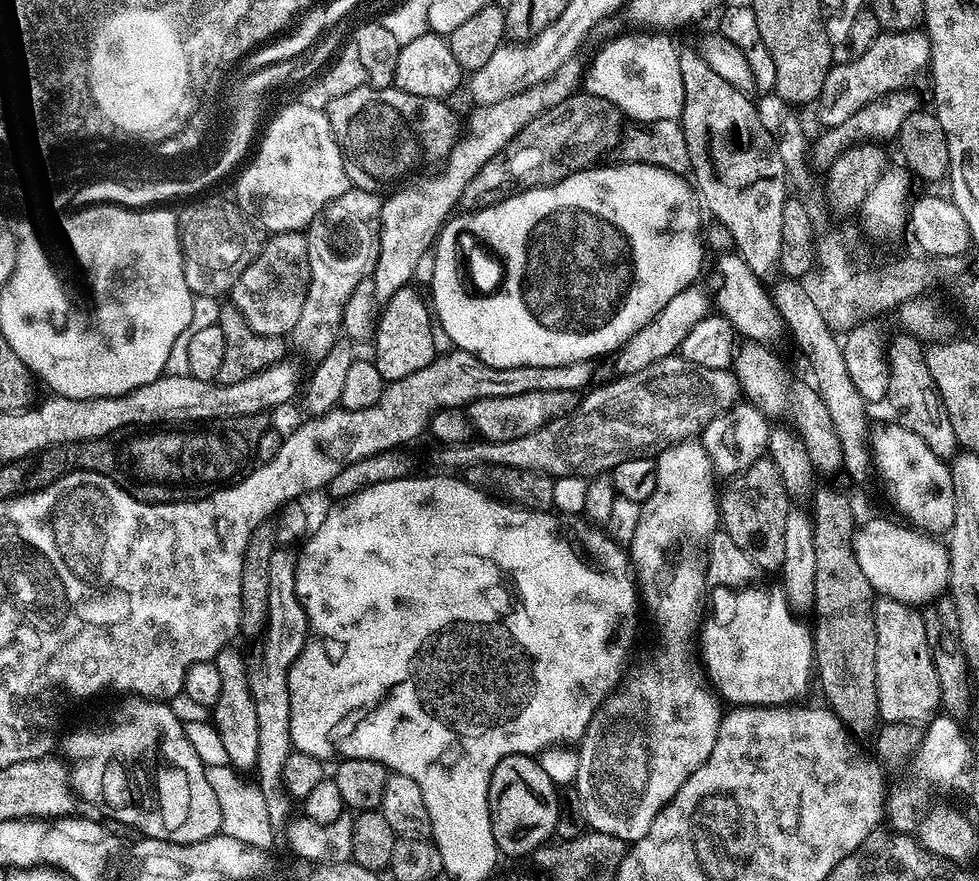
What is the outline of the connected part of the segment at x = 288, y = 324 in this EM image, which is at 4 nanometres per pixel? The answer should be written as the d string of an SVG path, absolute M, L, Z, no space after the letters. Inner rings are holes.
M301 232L273 233L240 273L234 303L256 333L289 335L302 314L309 290L310 262L307 237Z

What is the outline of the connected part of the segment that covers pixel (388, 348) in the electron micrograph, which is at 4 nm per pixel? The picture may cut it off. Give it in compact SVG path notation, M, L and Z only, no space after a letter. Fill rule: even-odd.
M405 286L399 289L395 295L387 299L388 306L383 307L382 313L376 321L376 356L374 362L378 366L378 374L382 374L385 382L406 378L423 367L430 366L438 353L435 350L433 335L431 334L431 322L434 319L429 305L412 289Z

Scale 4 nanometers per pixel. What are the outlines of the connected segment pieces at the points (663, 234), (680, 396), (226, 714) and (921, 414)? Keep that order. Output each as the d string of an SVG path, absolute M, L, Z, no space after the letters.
M623 162L617 163L617 168L603 168L603 166L597 166L594 169L583 169L581 172L575 172L570 174L564 180L558 181L557 184L548 184L544 188L530 188L527 192L515 193L510 198L497 199L495 202L478 208L478 212L462 214L462 236L472 236L472 242L474 246L487 246L489 244L490 255L494 258L494 262L498 264L498 270L500 270L500 276L498 276L498 282L484 290L476 284L474 276L472 276L472 268L468 270L468 306L470 306L470 312L474 316L474 324L468 324L468 326L446 326L444 329L450 334L453 345L461 352L469 352L470 355L476 356L484 363L488 363L494 368L512 368L512 367L560 367L566 366L570 363L578 363L580 361L595 361L595 356L604 356L607 352L616 354L621 351L631 339L632 336L638 334L640 330L646 327L652 320L655 320L658 315L664 310L667 304L675 295L683 293L688 290L688 287L695 282L700 276L700 267L704 264L704 240L700 237L700 208L702 209L701 201L698 199L698 192L691 183L688 184L684 181L685 177L678 172L671 172L665 168L659 168L658 166L650 166L649 164L625 164Z
M679 354L618 379L602 388L593 387L580 408L563 422L547 424L534 435L497 440L500 448L484 448L481 464L504 460L502 466L535 470L553 478L603 476L622 462L632 458L650 460L673 444L699 437L710 422L731 413L737 407L736 399L742 396L735 371L695 364Z
M225 646L217 654L215 663L218 666L218 675L222 681L222 690L218 690L218 702L211 709L210 716L214 721L216 730L221 734L222 743L226 746L230 764L238 770L255 769L258 758L258 714L256 713L256 700L250 694L248 681L247 659L240 657L236 646Z
M908 344L891 345L890 368L892 364L892 389L888 396L892 399L892 408L897 412L898 423L903 428L916 432L934 454L945 462L951 461L957 455L961 444L954 434L954 426L950 423L950 414L942 402L942 394L934 382L928 369L927 359L920 356Z

